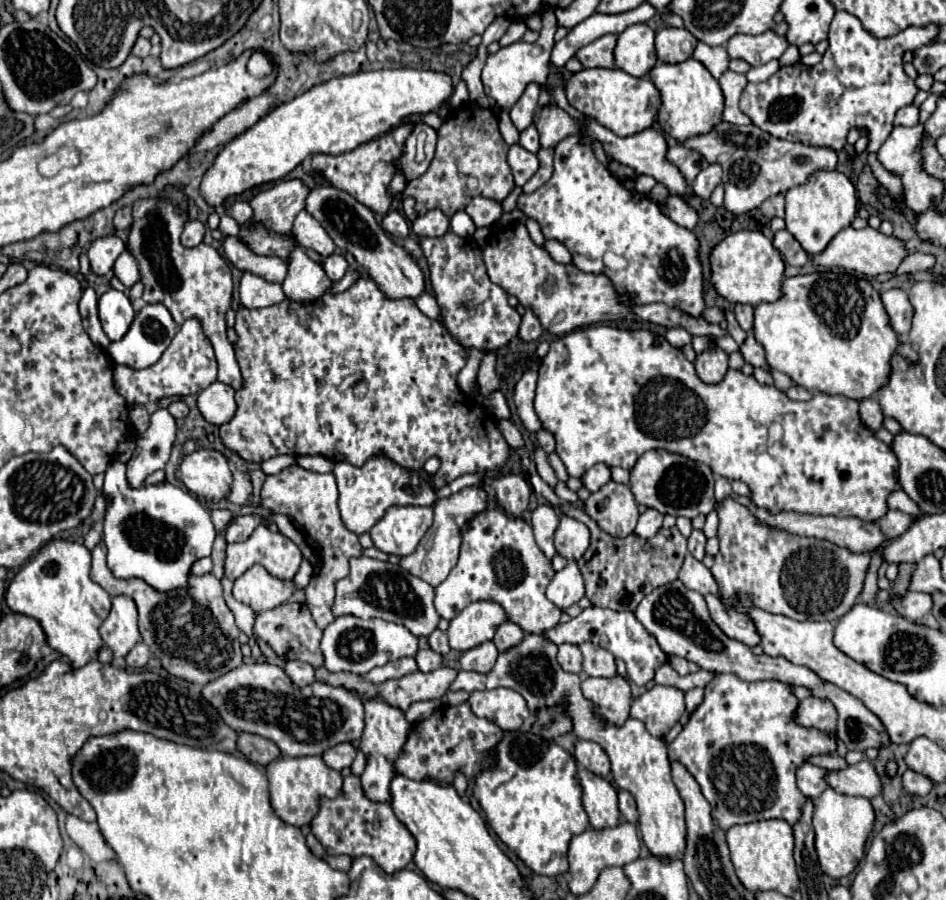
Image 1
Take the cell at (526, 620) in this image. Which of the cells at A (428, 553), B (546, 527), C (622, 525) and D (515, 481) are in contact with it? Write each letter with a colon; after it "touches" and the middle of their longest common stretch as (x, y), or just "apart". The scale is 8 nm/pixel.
A: touches (456, 562)
B: touches (535, 541)
C: apart
D: touches (507, 512)

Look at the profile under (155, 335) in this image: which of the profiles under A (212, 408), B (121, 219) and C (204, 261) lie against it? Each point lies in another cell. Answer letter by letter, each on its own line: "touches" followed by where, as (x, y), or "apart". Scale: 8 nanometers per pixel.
A: apart
B: apart
C: touches (167, 310)

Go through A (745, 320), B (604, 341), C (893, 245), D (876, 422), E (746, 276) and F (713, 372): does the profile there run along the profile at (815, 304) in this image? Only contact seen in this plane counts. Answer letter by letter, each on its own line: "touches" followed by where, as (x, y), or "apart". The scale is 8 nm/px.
A: touches (753, 319)
B: touches (835, 395)
C: touches (860, 275)
D: touches (867, 398)
E: touches (774, 300)
F: apart

